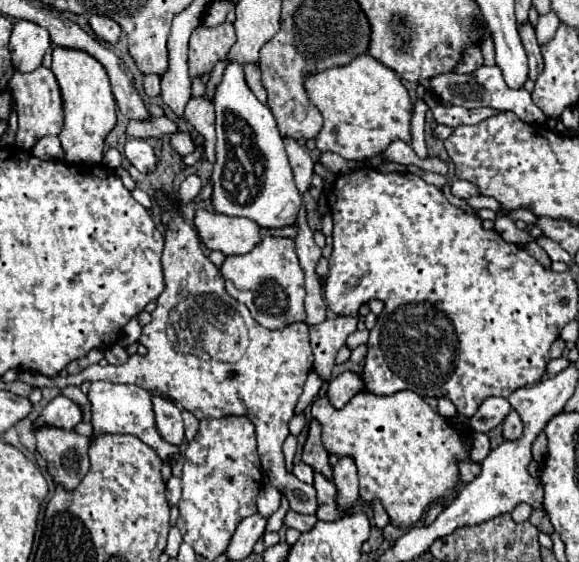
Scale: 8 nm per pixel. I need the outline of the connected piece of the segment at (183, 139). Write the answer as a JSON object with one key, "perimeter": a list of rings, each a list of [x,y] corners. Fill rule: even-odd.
{"perimeter":[[[178,133],[178,135],[174,135],[174,137],[172,137],[172,145],[174,145],[174,149],[176,149],[180,155],[188,155],[188,153],[194,151],[194,141],[192,141],[192,137],[190,137],[188,133]]]}

